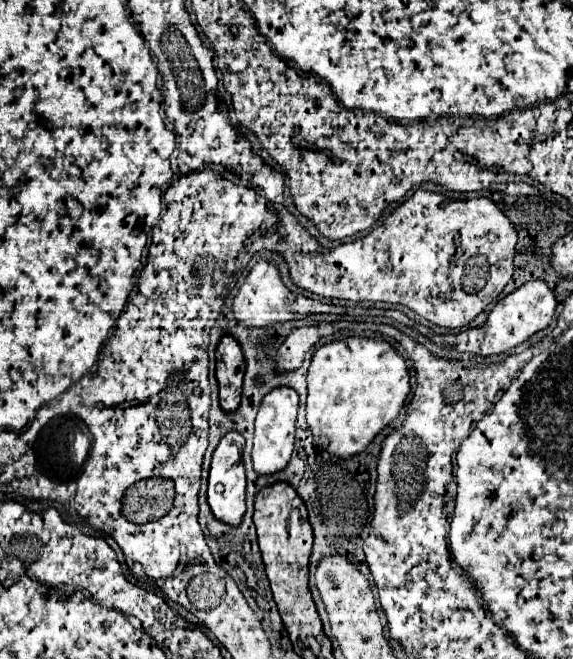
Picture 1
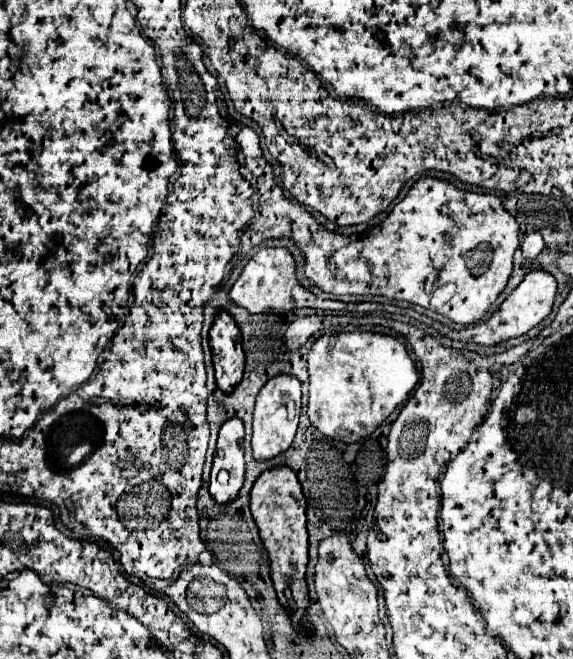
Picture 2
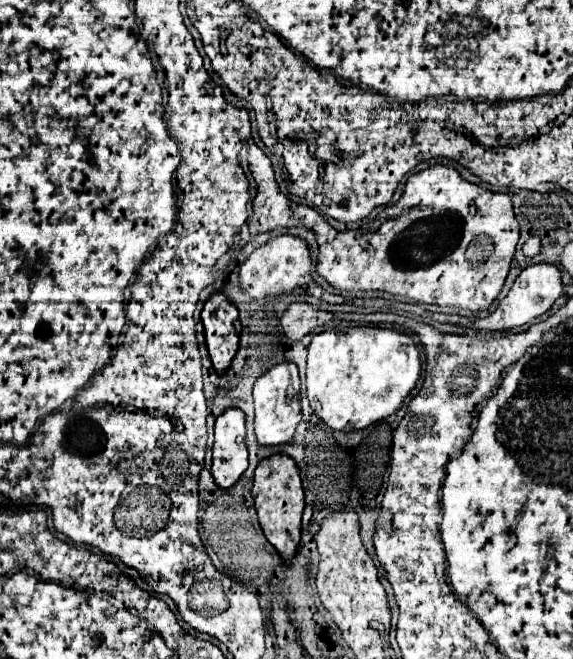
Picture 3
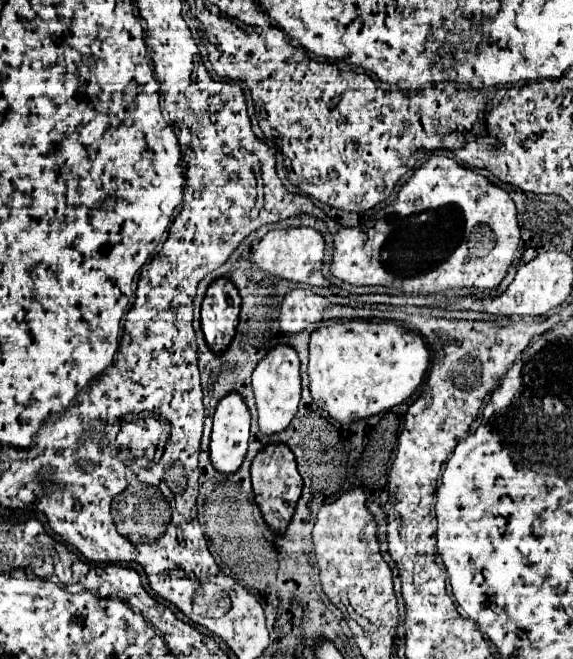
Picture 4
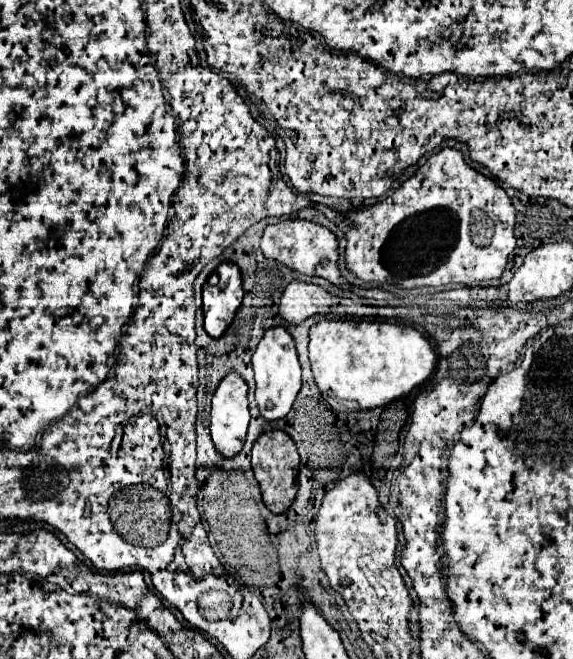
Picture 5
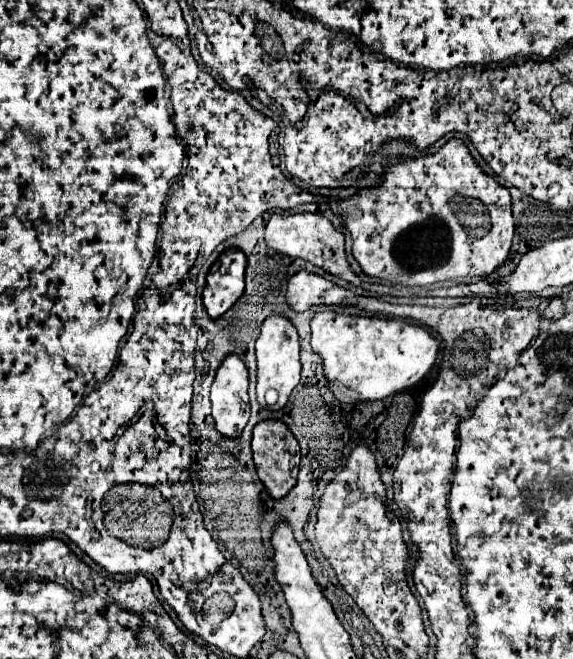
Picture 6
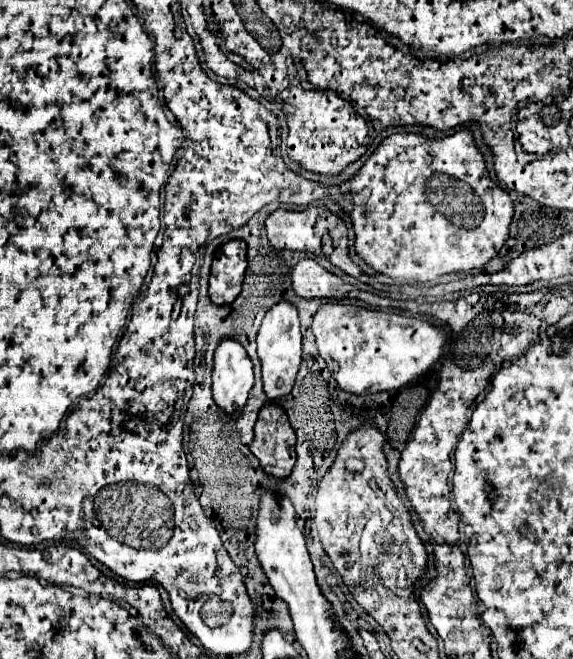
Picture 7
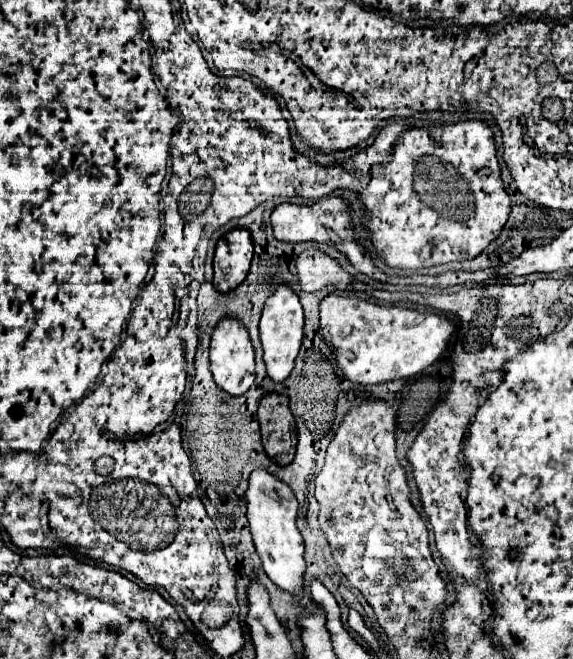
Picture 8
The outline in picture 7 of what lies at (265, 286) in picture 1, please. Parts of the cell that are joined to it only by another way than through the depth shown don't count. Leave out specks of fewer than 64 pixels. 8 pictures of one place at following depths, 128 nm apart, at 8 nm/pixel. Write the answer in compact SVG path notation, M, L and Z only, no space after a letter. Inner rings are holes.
M312 206L312 208L306 208L302 212L290 212L290 210L274 210L268 220L266 220L266 234L268 234L268 240L274 248L286 248L286 250L304 250L304 252L312 252L312 254L322 254L322 234L324 232L330 232L332 236L332 244L336 248L336 266L346 272L346 274L352 274L356 276L358 280L362 282L370 282L370 276L364 274L354 262L352 258L348 256L348 234L346 234L346 224L344 220L330 212L328 208L324 206Z

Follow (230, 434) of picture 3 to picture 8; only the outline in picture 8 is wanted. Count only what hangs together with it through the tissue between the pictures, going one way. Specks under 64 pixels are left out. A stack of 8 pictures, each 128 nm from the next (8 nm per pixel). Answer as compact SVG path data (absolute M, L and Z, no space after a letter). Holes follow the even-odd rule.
M234 316L222 318L216 324L210 340L210 370L214 374L214 382L234 396L244 394L254 384L254 356L256 354L246 326Z

